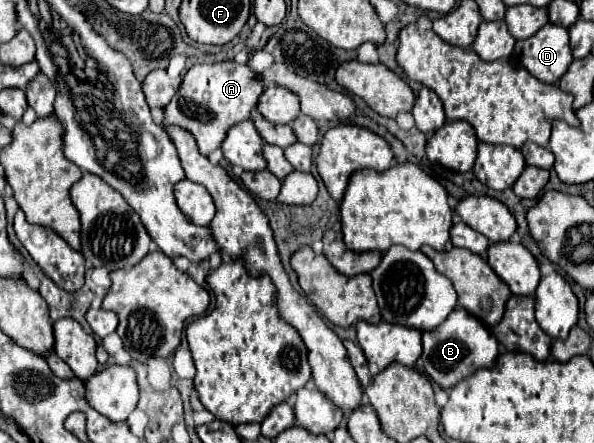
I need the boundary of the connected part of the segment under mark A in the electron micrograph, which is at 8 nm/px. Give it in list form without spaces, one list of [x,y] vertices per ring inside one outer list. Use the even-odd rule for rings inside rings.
[[[221,61],[211,65],[193,65],[171,99],[171,103],[163,109],[163,127],[177,125],[185,131],[189,131],[199,147],[201,155],[209,155],[215,151],[221,141],[225,139],[225,133],[235,123],[241,123],[245,119],[251,119],[251,111],[255,109],[255,103],[259,101],[259,95],[263,93],[265,85],[257,79],[257,73],[251,71],[247,65],[239,65],[235,61]]]

